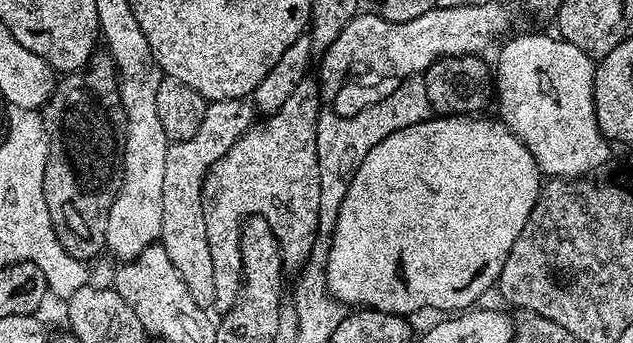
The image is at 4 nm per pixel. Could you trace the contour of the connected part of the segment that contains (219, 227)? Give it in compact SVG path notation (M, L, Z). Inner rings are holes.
M314 78L302 79L293 97L274 115L260 118L219 161L207 171L203 182L205 237L213 256L213 293L216 312L235 304L243 286L239 229L249 215L260 215L275 231L283 253L283 266L295 271L311 255L307 242L316 238L321 205L321 173L317 157L317 121L321 92Z

